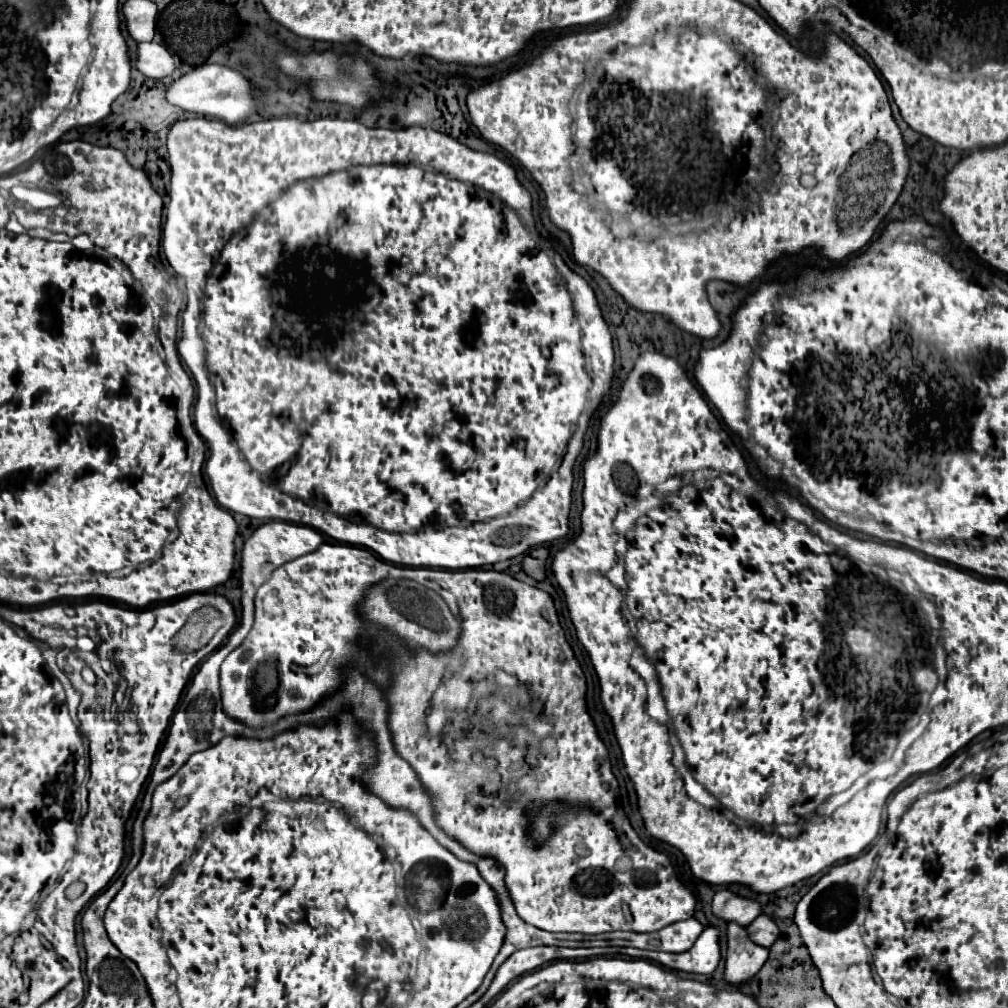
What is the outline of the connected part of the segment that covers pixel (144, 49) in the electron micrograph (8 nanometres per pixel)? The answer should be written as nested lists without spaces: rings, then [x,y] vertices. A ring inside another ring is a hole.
[[[139,43],[137,53],[137,69],[151,77],[151,79],[163,79],[169,77],[175,71],[175,61],[167,47],[159,43]]]

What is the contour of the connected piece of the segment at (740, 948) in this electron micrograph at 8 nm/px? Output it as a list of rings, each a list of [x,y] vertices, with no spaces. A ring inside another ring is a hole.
[[[729,923],[729,927],[727,927],[729,947],[727,947],[727,957],[725,957],[725,979],[729,983],[743,983],[743,981],[751,979],[765,965],[765,961],[769,959],[769,949],[753,945],[753,941],[749,941],[749,935],[745,933],[745,929],[747,927],[733,925],[733,923]]]

